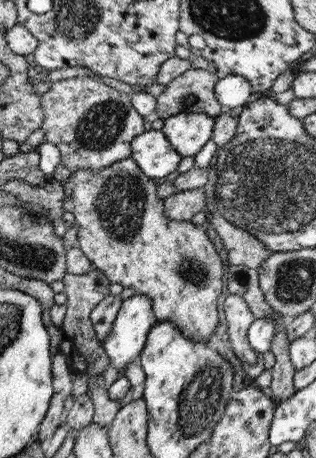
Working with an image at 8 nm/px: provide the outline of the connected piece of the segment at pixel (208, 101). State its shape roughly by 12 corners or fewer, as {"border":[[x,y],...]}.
{"border":[[188,69],[155,99],[154,118],[198,113],[215,117],[219,76]]}

